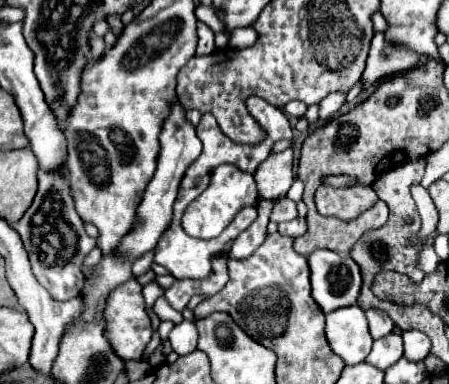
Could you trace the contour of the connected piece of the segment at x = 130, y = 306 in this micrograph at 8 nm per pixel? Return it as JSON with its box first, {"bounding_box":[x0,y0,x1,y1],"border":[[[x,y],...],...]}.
{"bounding_box":[104,277,152,361],"border":[[[132,277],[128,283],[118,285],[106,301],[106,311],[104,311],[104,319],[106,319],[106,331],[108,331],[108,339],[114,347],[114,351],[126,359],[126,361],[138,361],[146,349],[146,345],[150,343],[152,337],[152,325],[150,325],[150,317],[144,311],[144,297],[142,297],[142,287],[136,283],[136,279]]]}

